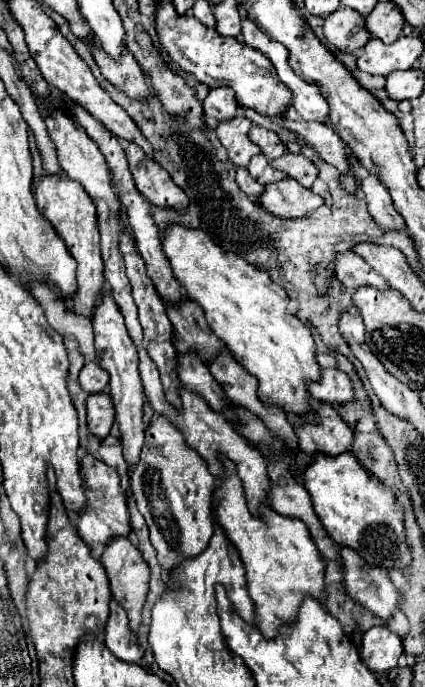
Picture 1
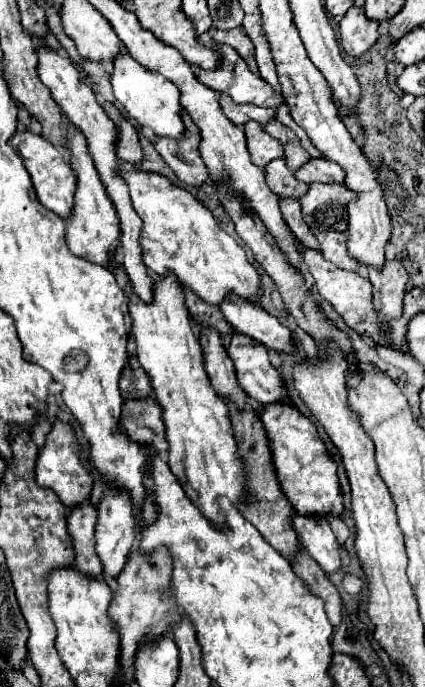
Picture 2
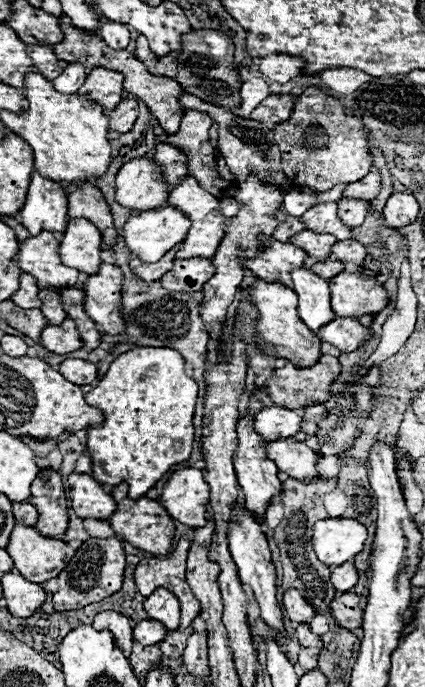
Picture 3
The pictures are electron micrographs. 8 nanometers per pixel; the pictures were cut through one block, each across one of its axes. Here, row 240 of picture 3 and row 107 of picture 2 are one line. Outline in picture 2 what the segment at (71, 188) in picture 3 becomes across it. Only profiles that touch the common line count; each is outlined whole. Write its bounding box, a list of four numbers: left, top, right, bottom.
[104,102,144,164]

